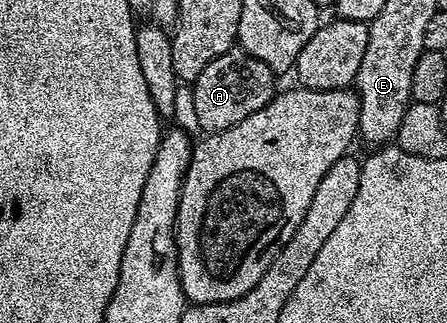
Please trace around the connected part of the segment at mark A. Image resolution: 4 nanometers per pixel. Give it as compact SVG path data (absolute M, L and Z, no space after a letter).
M233 48L217 60L205 64L205 72L197 76L191 86L193 104L197 107L197 124L204 135L216 134L225 128L233 128L233 124L241 124L245 116L253 116L277 93L277 76L268 66L261 64L249 52Z

